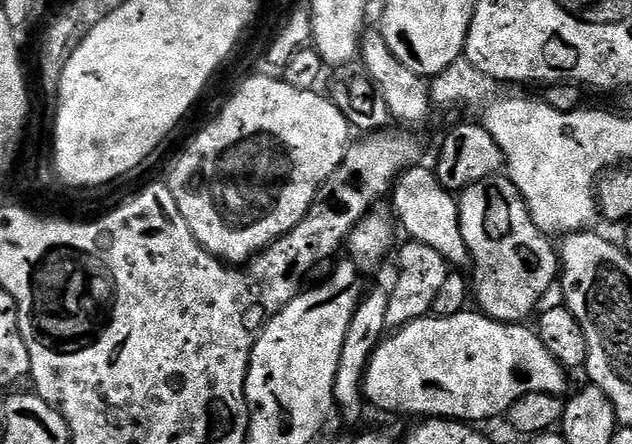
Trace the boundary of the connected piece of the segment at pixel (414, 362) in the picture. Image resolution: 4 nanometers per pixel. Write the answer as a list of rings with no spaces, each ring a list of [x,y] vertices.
[[[465,311],[449,317],[419,317],[385,336],[364,372],[364,396],[369,406],[377,405],[384,413],[401,413],[404,417],[417,419],[480,423],[476,421],[503,418],[508,409],[527,393],[563,394],[568,377],[554,355],[546,351],[535,328],[524,323],[496,321],[479,311]]]

